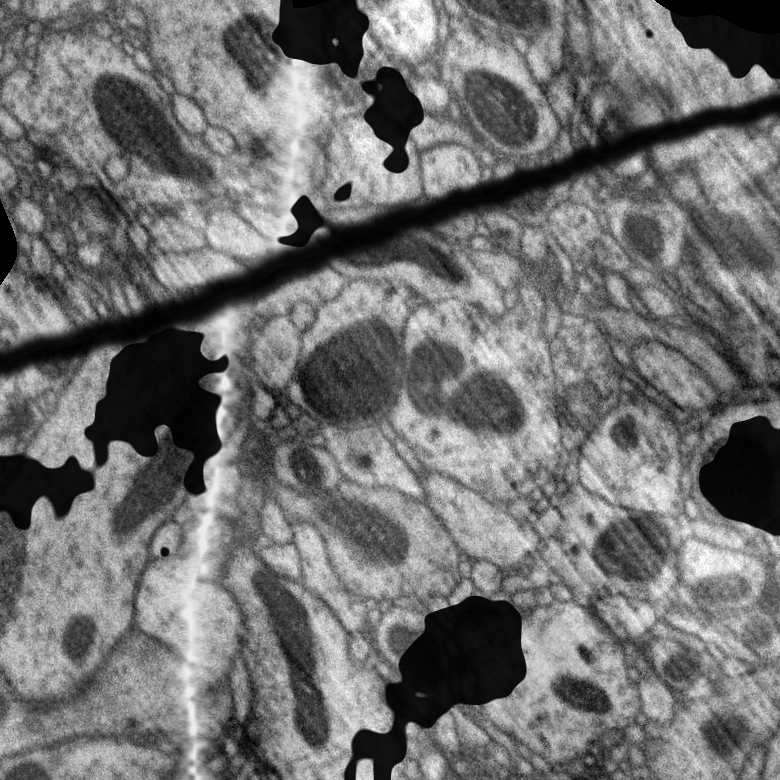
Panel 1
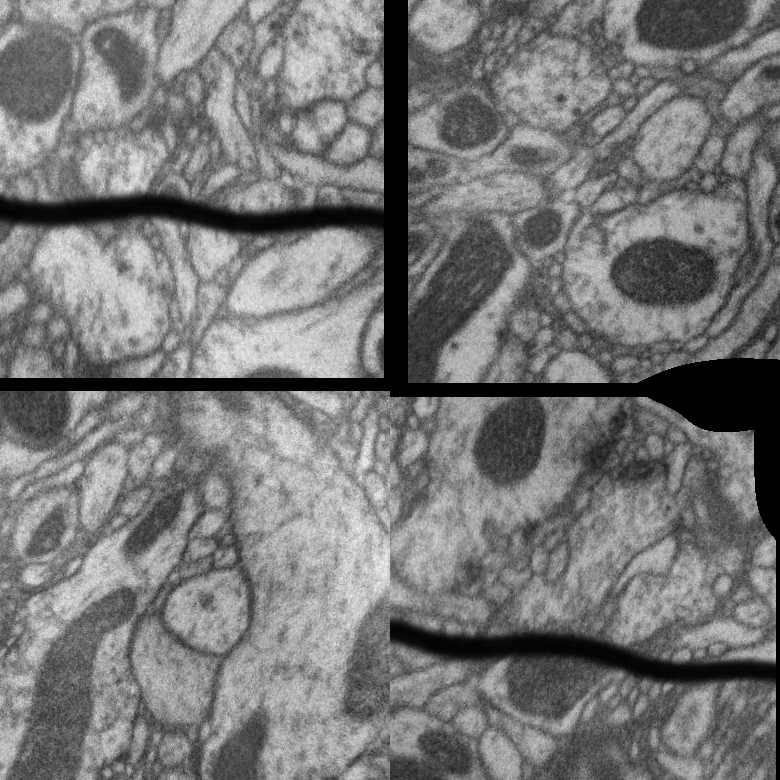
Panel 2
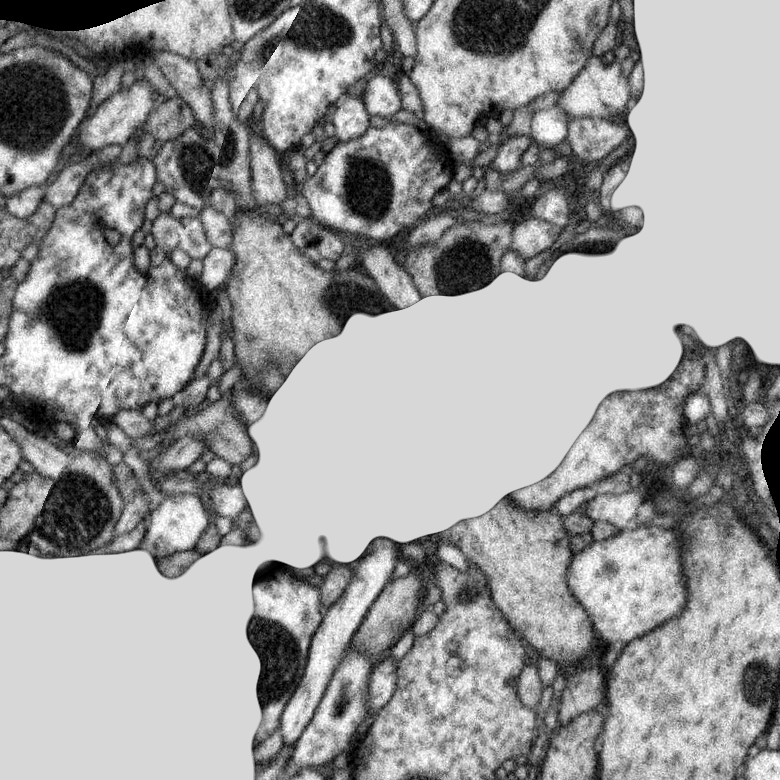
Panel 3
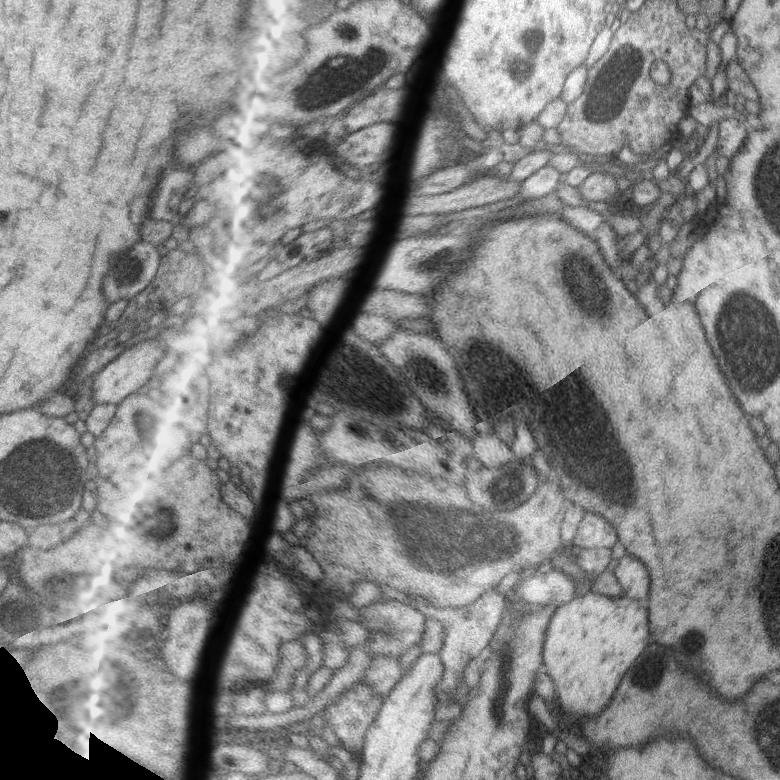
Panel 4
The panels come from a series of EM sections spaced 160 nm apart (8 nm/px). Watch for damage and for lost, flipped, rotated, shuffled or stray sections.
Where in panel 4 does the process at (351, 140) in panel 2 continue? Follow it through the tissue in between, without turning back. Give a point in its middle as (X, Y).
(378, 144)

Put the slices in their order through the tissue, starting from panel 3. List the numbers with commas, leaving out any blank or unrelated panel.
3, 2, 1, 4

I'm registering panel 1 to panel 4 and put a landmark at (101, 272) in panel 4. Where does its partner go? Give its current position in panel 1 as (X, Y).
(673, 236)

